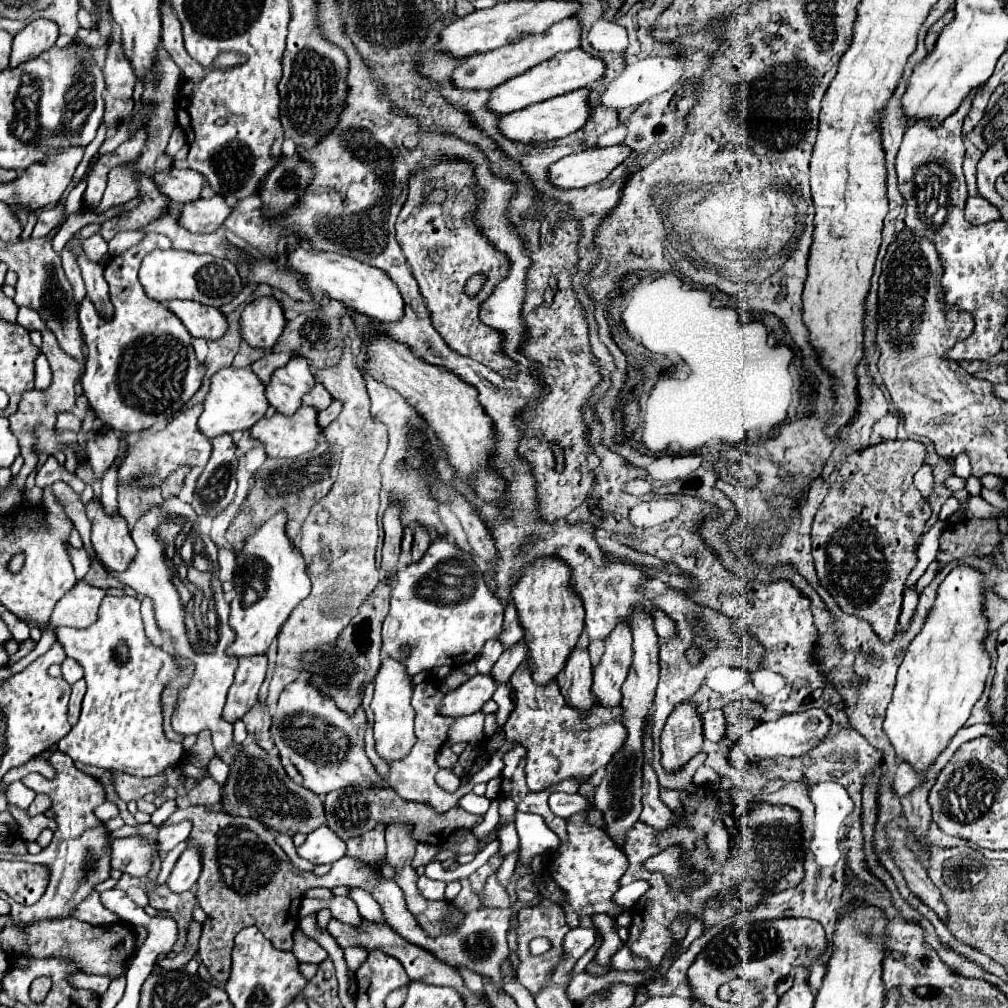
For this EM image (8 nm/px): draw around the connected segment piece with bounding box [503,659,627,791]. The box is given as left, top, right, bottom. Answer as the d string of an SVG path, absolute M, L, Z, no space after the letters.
M527 659L511 675L509 683L515 689L515 707L509 713L503 729L507 733L507 741L517 741L527 749L525 773L531 791L543 791L565 777L583 781L599 767L607 765L623 747L627 739L627 727L623 723L625 709L621 705L605 707L595 703L591 709L571 707L563 699L557 679L549 681L547 685L533 681L533 671Z

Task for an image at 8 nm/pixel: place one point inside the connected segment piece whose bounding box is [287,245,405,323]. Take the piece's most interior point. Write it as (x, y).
(369, 290)

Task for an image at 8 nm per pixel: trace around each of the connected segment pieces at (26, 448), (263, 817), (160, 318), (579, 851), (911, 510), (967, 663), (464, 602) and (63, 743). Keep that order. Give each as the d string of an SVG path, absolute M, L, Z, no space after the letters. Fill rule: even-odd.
M49 329L41 331L41 335L43 335L41 351L43 351L43 353L47 355L47 359L49 359L49 365L51 365L51 371L53 371L53 379L51 379L51 385L49 385L47 389L31 389L31 391L25 391L25 393L21 395L21 403L19 403L17 413L13 413L13 415L9 417L9 423L11 423L13 431L15 431L15 435L19 437L19 445L21 445L21 453L23 453L25 463L23 463L23 469L19 471L19 475L11 477L9 489L5 489L5 493L9 493L9 491L19 491L19 493L23 493L25 483L27 483L27 477L31 475L31 471L35 471L35 467L37 467L37 463L39 463L39 455L51 449L51 447L47 447L47 449L41 449L41 447L39 447L39 451L37 451L37 439L39 439L43 433L51 433L51 431L53 431L59 413L67 413L67 411L71 411L71 409L75 407L75 397L77 397L77 395L75 395L75 387L73 387L73 385L79 381L81 363L75 361L73 357L69 357L67 353L63 353L63 351L59 349L57 339L53 337L53 333L49 333Z
M257 743L245 745L245 753L237 757L237 765L233 765L229 779L223 787L223 809L229 815L253 817L265 825L273 825L273 829L295 835L295 833L311 833L325 823L325 795L317 795L311 789L295 783L283 769L279 755L271 755L263 751Z
M147 233L139 245L131 247L123 255L111 257L105 267L105 279L115 305L111 321L99 319L99 315L93 313L93 303L89 299L83 299L79 309L81 331L87 347L85 371L81 375L83 391L89 405L97 411L97 417L121 433L149 429L157 421L177 415L201 387L205 373L205 369L195 361L191 335L185 325L181 325L179 317L165 309L163 303L151 299L139 283L143 257L155 249L169 247L169 237Z
M577 813L567 819L567 833L569 841L561 843L551 865L547 867L547 873L567 893L563 909L567 913L569 927L577 927L581 915L593 915L593 913L619 915L621 909L617 909L611 903L611 897L619 889L617 881L629 867L625 851L605 831L597 829L595 825L589 825L585 821L585 813Z
M915 439L881 441L879 445L847 455L831 479L829 491L819 505L811 527L813 559L821 585L835 597L845 613L869 621L883 641L889 641L897 631L905 581L917 565L917 543L923 535L927 519L931 517L927 499L923 499L923 495L913 487L913 475L923 465L925 455L925 443Z
M971 565L953 567L951 573L939 585L935 603L929 609L929 615L919 635L911 641L903 663L899 665L895 693L891 705L887 707L883 729L889 735L889 741L893 743L897 757L911 763L917 771L925 771L935 761L935 757L945 749L947 741L965 725L973 705L981 699L985 691L985 681L991 667L991 655L985 649L989 619L985 615L983 581L985 575Z
M437 535L419 561L395 575L391 609L383 621L381 651L399 657L399 649L409 645L411 653L405 665L411 675L445 663L459 667L463 661L473 661L487 641L499 641L503 609L501 601L487 589L473 553L461 549L447 535Z
M129 595L105 596L95 623L85 631L61 627L57 629L57 641L63 643L67 657L83 665L87 681L79 723L57 743L57 749L67 753L73 761L123 771L135 777L153 777L161 775L167 767L177 767L185 751L183 743L171 741L163 733L161 695L167 683L181 673L181 663L147 639L139 599ZM121 641L129 645L129 659L125 663L113 659L113 649Z

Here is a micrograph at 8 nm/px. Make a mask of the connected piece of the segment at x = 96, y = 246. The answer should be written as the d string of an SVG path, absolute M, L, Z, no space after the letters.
M95 233L95 235L81 241L81 249L89 261L97 263L107 253L107 241L101 237L101 233Z

